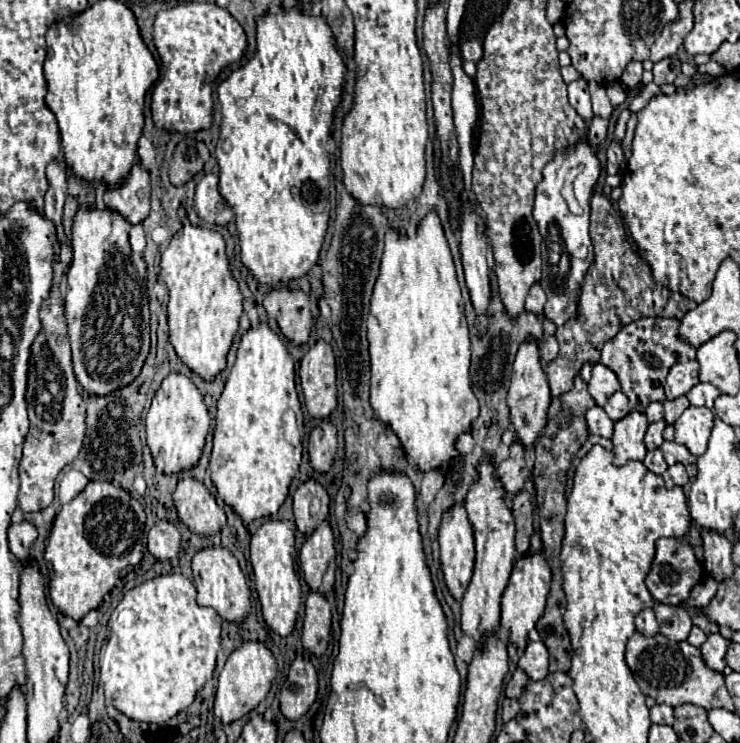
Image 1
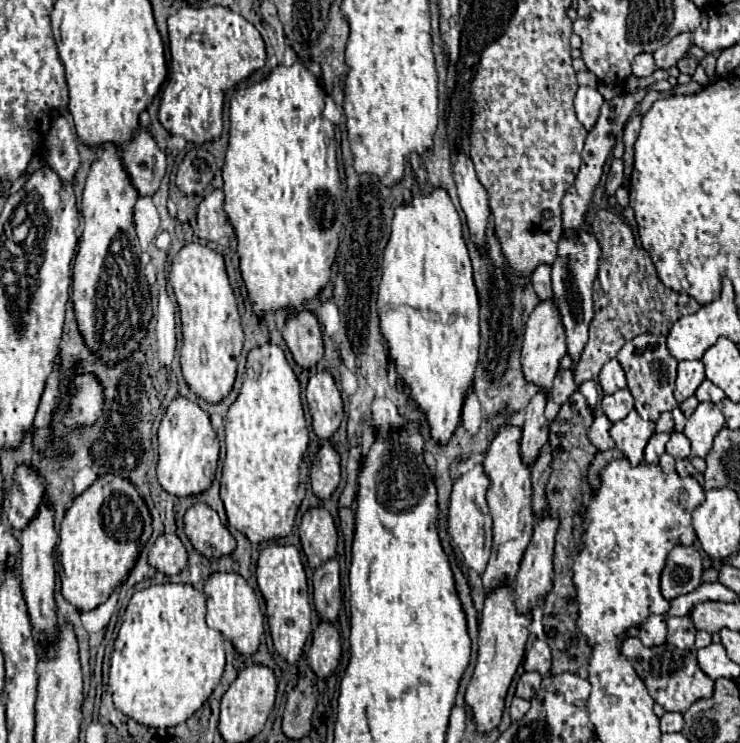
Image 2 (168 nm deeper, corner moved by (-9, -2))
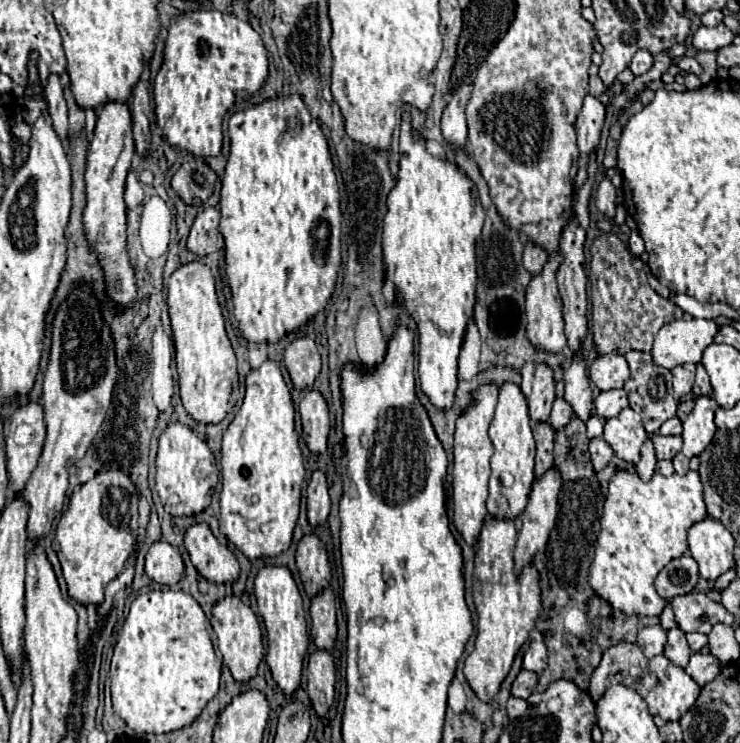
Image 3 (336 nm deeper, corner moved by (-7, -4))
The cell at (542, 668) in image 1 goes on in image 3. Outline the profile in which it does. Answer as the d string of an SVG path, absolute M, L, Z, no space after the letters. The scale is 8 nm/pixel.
M532 641L528 651L524 653L524 665L526 671L542 673L548 667L548 657L546 657L546 645L542 641Z

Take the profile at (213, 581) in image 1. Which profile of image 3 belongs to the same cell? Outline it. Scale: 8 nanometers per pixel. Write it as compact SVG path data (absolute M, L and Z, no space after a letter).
M224 597L214 603L212 607L212 619L210 619L214 633L218 637L218 649L224 657L224 663L230 667L236 681L248 681L256 675L258 663L264 657L264 645L262 645L262 629L258 623L256 613L240 599L240 597Z

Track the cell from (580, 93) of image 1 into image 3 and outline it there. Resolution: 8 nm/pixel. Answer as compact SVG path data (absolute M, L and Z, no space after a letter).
M586 95L582 109L578 113L578 121L576 121L576 135L578 135L578 149L580 149L580 169L576 175L574 185L582 185L582 181L586 181L586 157L590 153L590 149L594 149L600 141L600 129L604 123L604 115L606 109L604 105L592 97Z

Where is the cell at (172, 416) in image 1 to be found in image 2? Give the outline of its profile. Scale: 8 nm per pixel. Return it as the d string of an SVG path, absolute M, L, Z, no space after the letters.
M178 397L170 403L160 429L158 429L158 467L156 477L160 487L176 497L190 497L204 493L216 475L220 443L216 431L210 425L208 413L186 397Z

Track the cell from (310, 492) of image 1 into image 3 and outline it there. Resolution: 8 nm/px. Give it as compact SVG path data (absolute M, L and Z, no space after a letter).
M308 533L300 539L296 547L296 565L308 595L316 595L322 587L330 583L332 569L328 561L328 551L316 533Z

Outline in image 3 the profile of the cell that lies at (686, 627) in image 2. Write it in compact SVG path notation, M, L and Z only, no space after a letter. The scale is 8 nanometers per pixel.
M674 627L674 629L668 631L668 641L666 641L666 647L664 647L664 655L674 665L680 665L680 667L686 667L688 665L690 647L688 647L688 641L686 641L684 631L680 631L678 627Z

